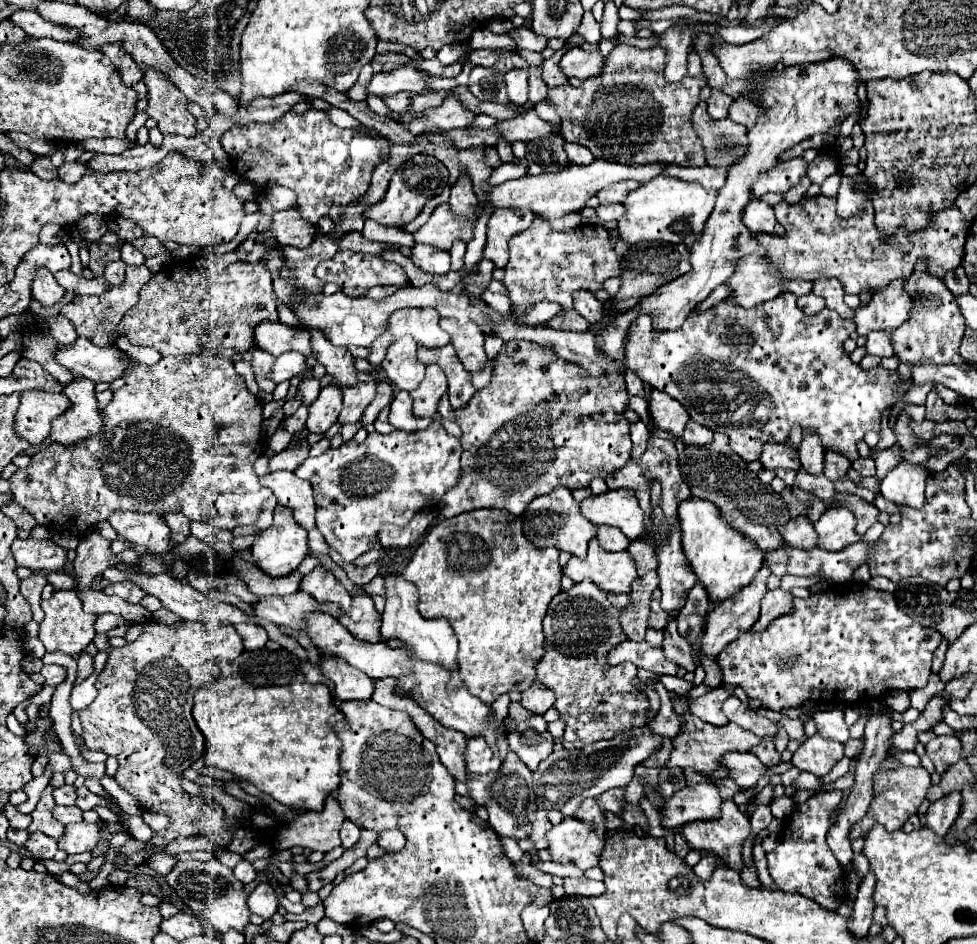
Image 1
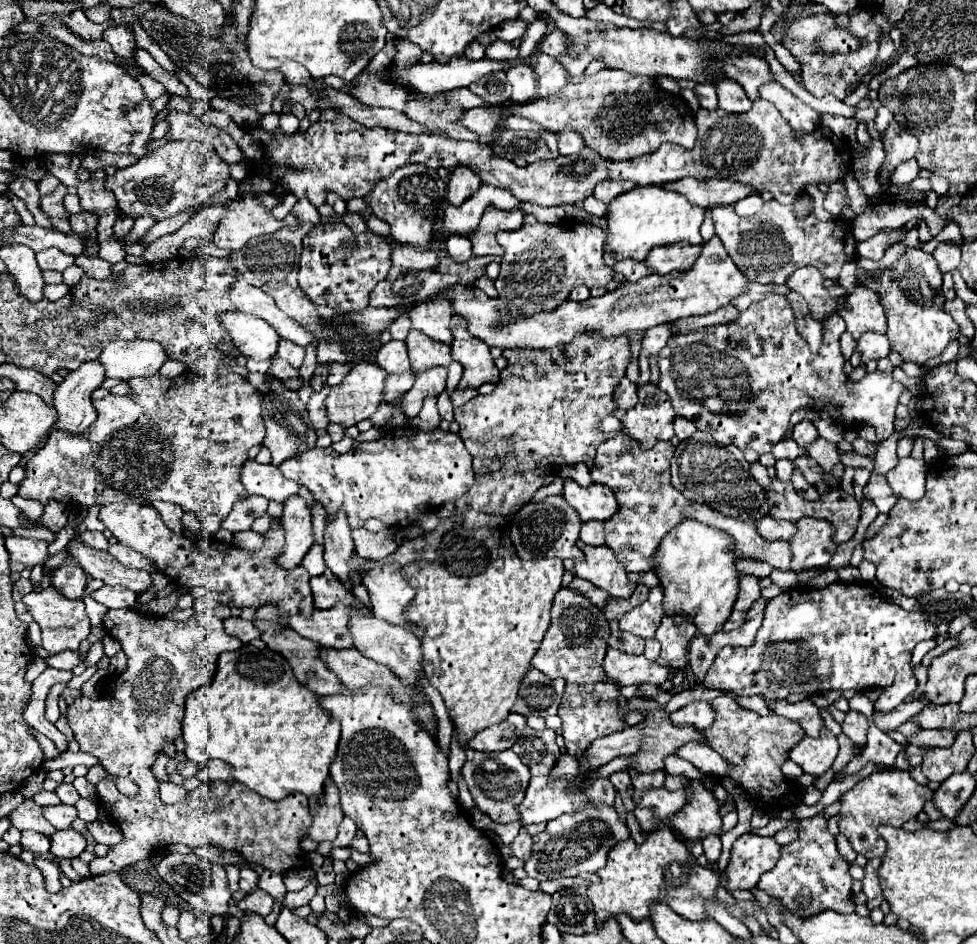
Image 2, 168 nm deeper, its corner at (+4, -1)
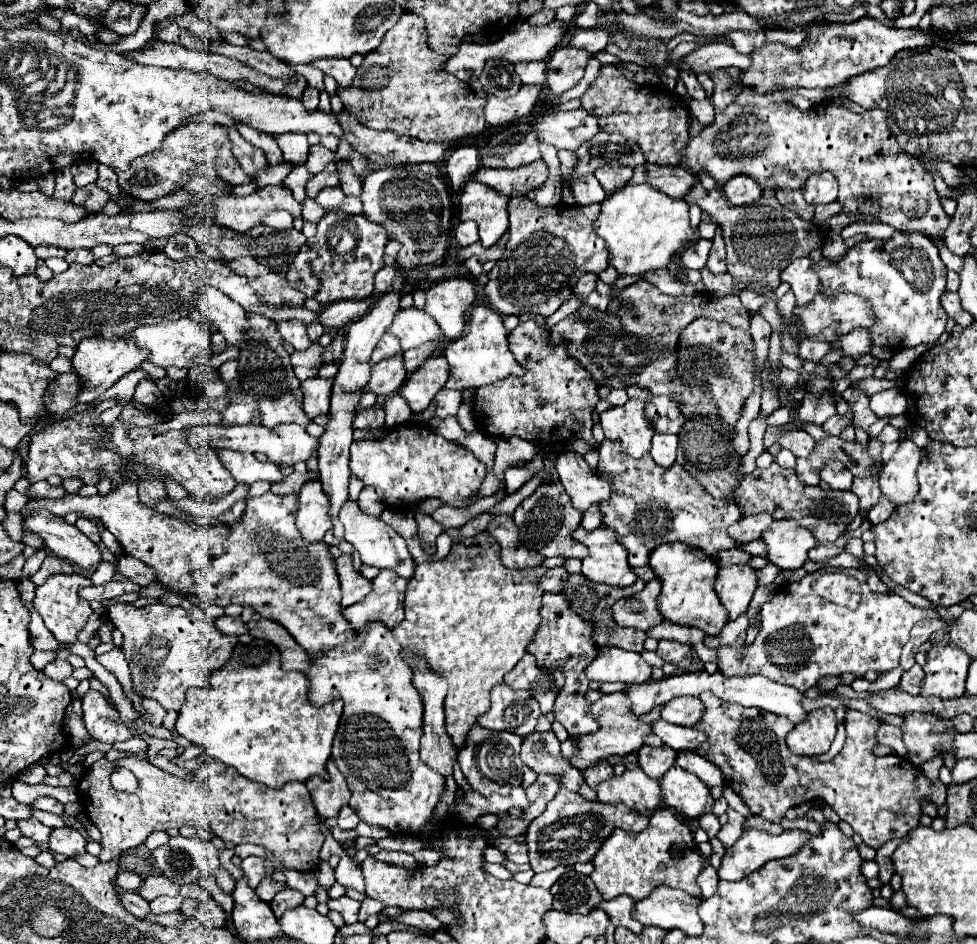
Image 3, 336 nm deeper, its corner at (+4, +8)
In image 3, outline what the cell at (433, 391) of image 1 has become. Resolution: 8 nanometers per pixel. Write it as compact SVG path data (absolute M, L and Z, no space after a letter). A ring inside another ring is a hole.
M431 356L421 368L417 368L401 388L401 396L409 402L411 410L423 412L433 396L445 386L449 378L449 364L445 356Z

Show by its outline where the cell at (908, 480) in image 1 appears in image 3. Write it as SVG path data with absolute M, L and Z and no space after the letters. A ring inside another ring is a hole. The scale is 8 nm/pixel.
M901 440L899 450L893 454L893 458L883 464L883 470L879 474L879 486L885 498L889 498L895 506L907 504L917 494L917 466L921 460L919 448L911 440Z

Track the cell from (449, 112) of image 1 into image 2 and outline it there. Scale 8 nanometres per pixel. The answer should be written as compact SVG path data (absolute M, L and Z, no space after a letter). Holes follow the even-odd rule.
M475 107L465 111L459 117L459 125L467 127L469 131L477 133L477 135L489 135L497 129L497 123L501 121L499 109L485 109L485 107Z

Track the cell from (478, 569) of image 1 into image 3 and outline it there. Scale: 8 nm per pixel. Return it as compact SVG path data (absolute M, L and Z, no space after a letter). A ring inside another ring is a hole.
M479 532L477 536L463 540L459 546L453 546L447 558L417 564L405 590L405 620L393 628L393 636L401 644L403 652L405 648L409 648L409 652L417 652L433 672L449 682L449 692L445 696L445 730L449 732L455 748L463 746L471 726L489 710L491 688L501 684L503 676L521 660L541 622L539 608L543 590L537 588L537 580L545 570L539 566L529 570L509 570L501 564L499 552L501 548L497 540L487 532Z

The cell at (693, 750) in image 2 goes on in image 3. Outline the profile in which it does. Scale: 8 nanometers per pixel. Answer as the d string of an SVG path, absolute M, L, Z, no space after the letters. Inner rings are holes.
M655 720L653 722L653 734L659 736L667 746L671 746L673 750L681 752L681 750L697 750L697 746L701 746L707 738L693 730L693 728L685 728L685 726L675 726L669 724L665 720Z

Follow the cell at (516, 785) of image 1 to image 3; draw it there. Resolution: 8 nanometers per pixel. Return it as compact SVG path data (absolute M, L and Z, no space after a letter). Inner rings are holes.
M473 726L467 734L465 746L459 750L459 766L471 788L483 796L489 796L493 792L509 792L511 786L519 786L523 778L519 758L521 740L521 736L511 732L493 732L489 728Z

